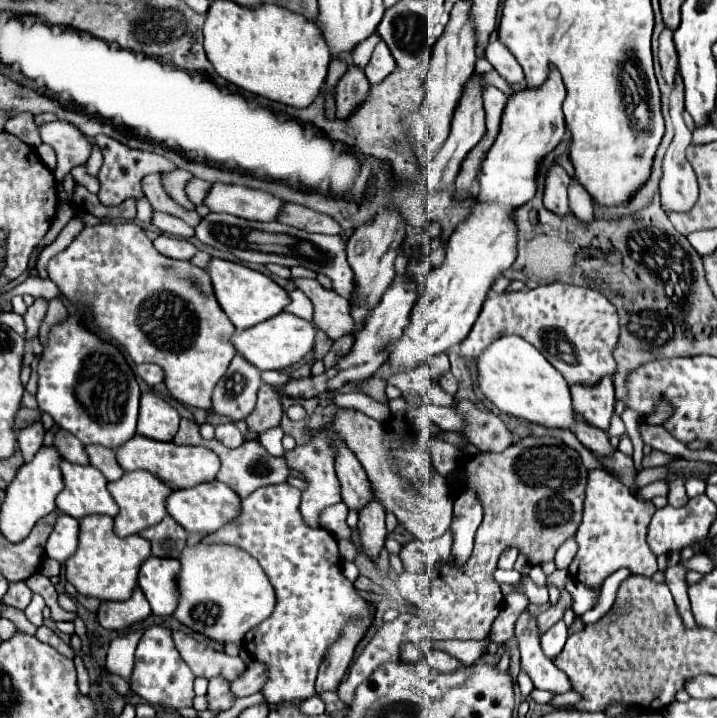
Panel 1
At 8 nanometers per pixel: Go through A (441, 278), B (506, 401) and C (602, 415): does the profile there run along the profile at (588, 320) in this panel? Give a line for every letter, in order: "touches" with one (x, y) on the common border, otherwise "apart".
A: touches (476, 319)
B: touches (535, 349)
C: touches (592, 385)

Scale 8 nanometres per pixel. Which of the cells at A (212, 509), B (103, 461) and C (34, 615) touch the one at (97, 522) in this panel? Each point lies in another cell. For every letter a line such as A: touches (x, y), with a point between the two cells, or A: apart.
A: apart
B: apart
C: apart

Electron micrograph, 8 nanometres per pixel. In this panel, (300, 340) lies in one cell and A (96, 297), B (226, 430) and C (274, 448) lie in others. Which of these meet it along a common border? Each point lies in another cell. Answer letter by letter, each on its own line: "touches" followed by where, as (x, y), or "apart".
A: touches (231, 342)
B: apart
C: apart

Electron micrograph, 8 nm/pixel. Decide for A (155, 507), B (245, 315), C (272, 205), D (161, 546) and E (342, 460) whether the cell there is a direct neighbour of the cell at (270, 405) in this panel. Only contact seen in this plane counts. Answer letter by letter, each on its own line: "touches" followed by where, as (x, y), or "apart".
A: apart
B: apart
C: apart
D: apart
E: apart

